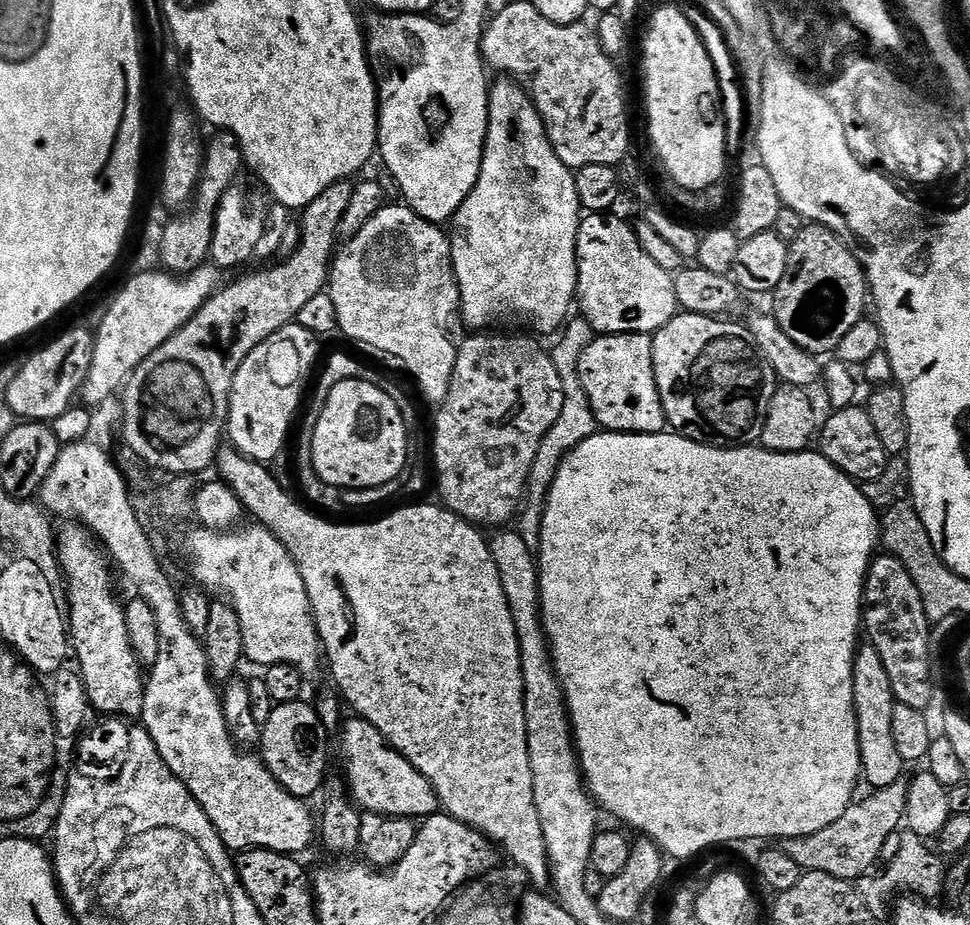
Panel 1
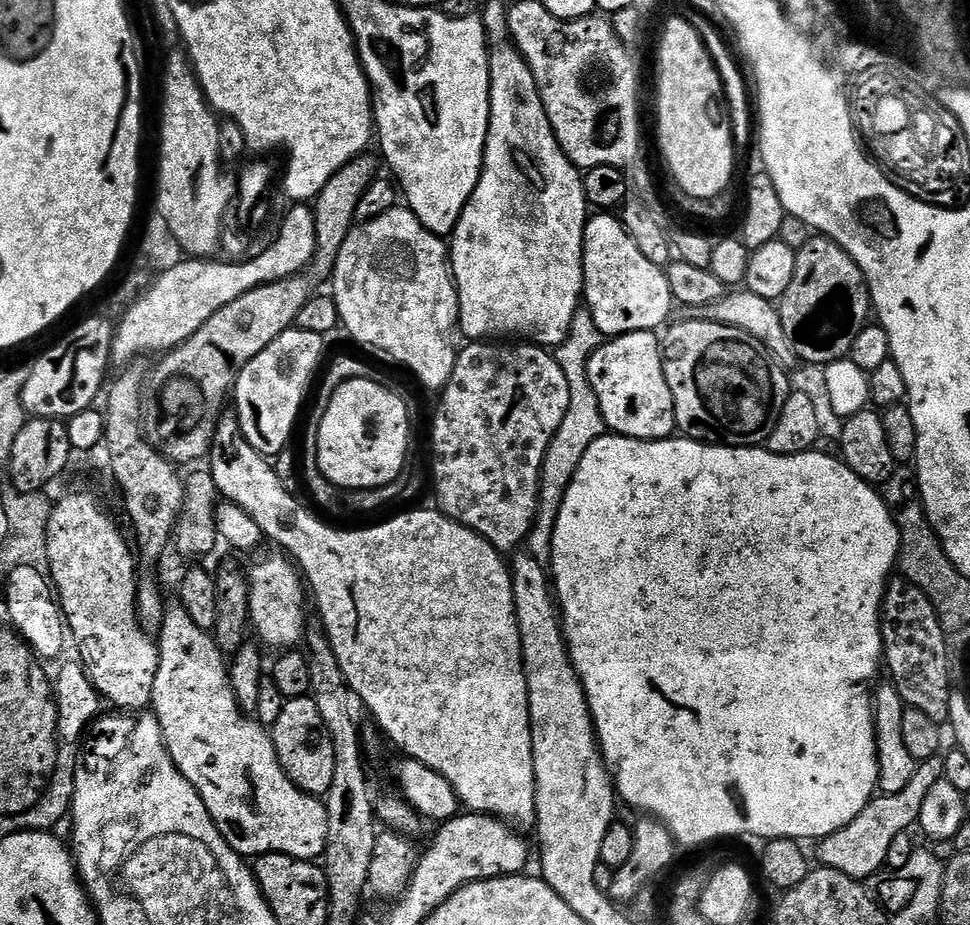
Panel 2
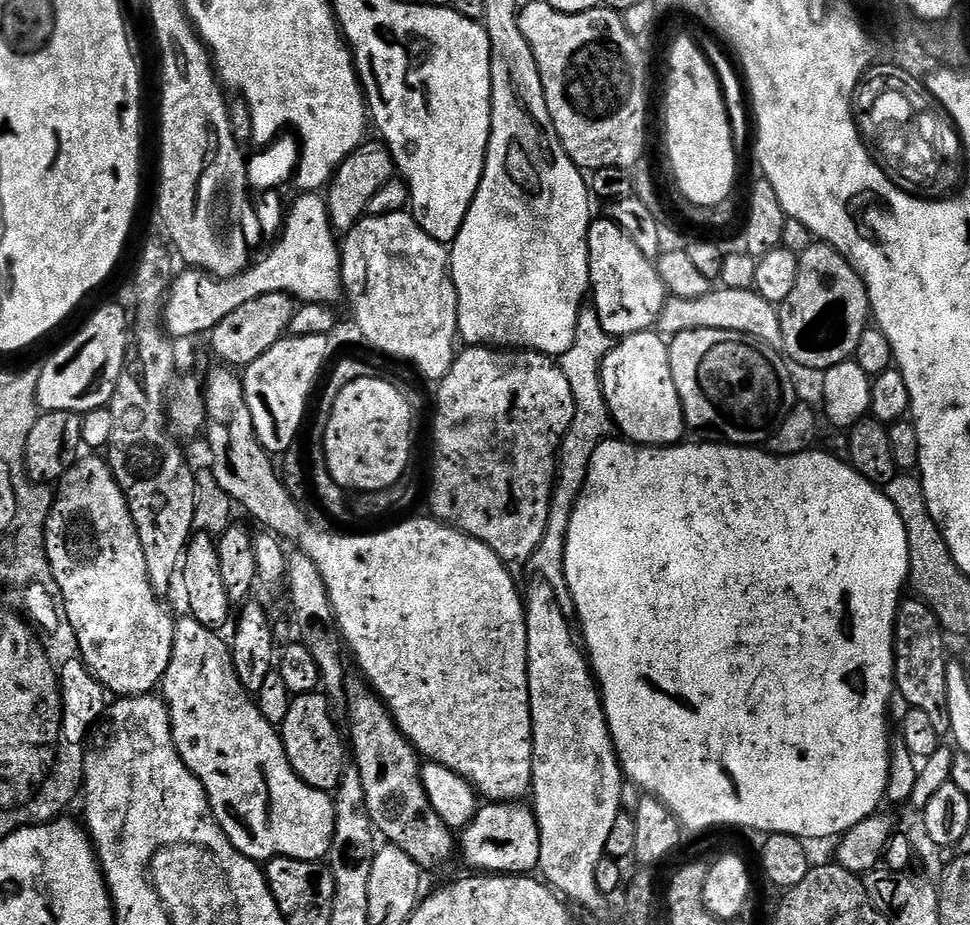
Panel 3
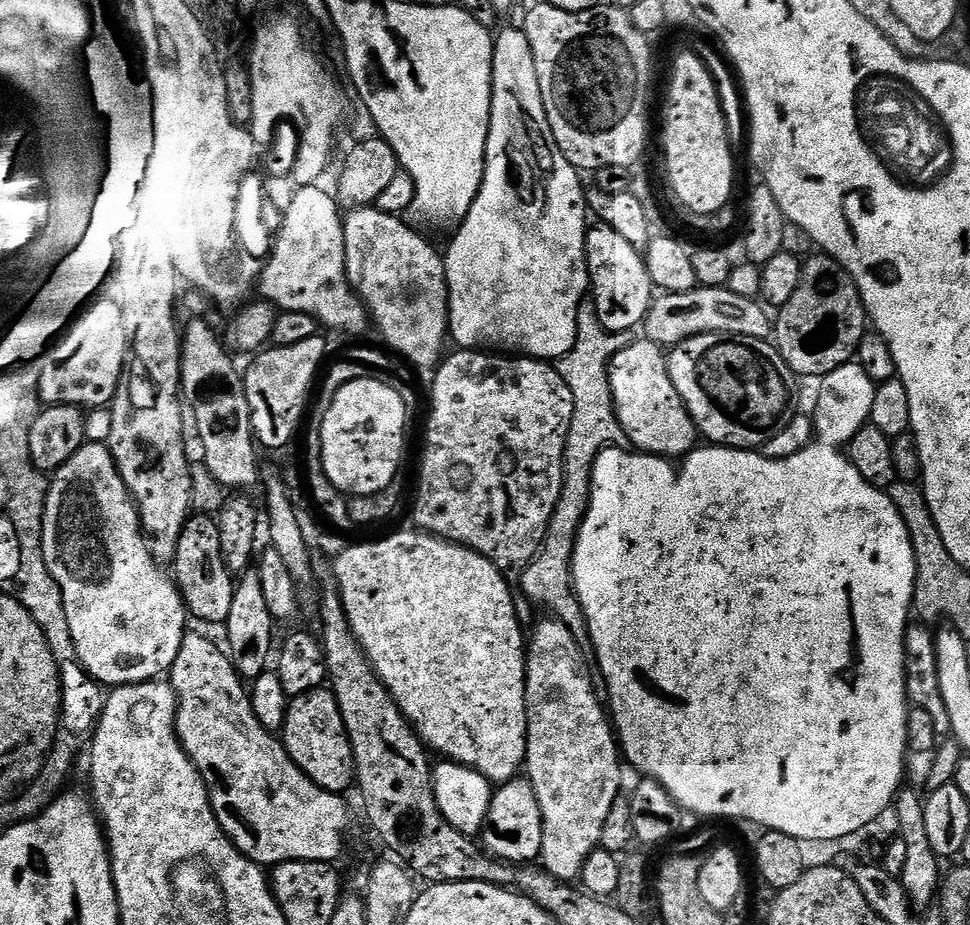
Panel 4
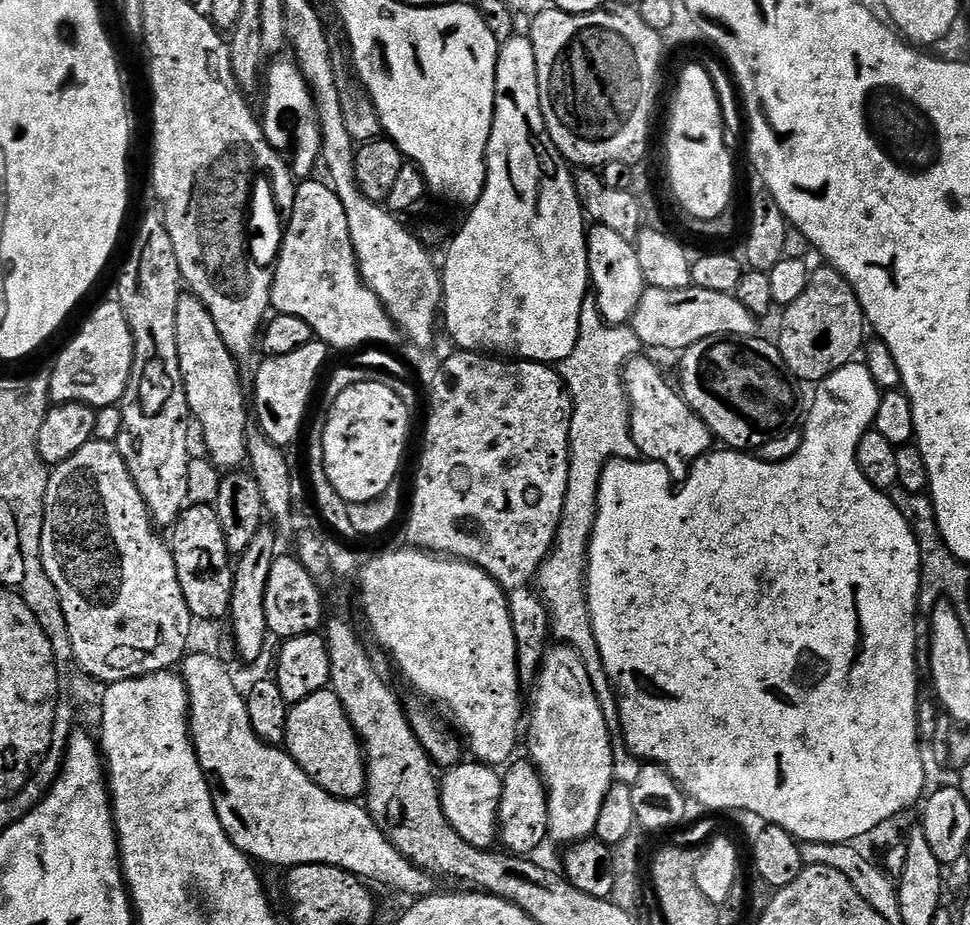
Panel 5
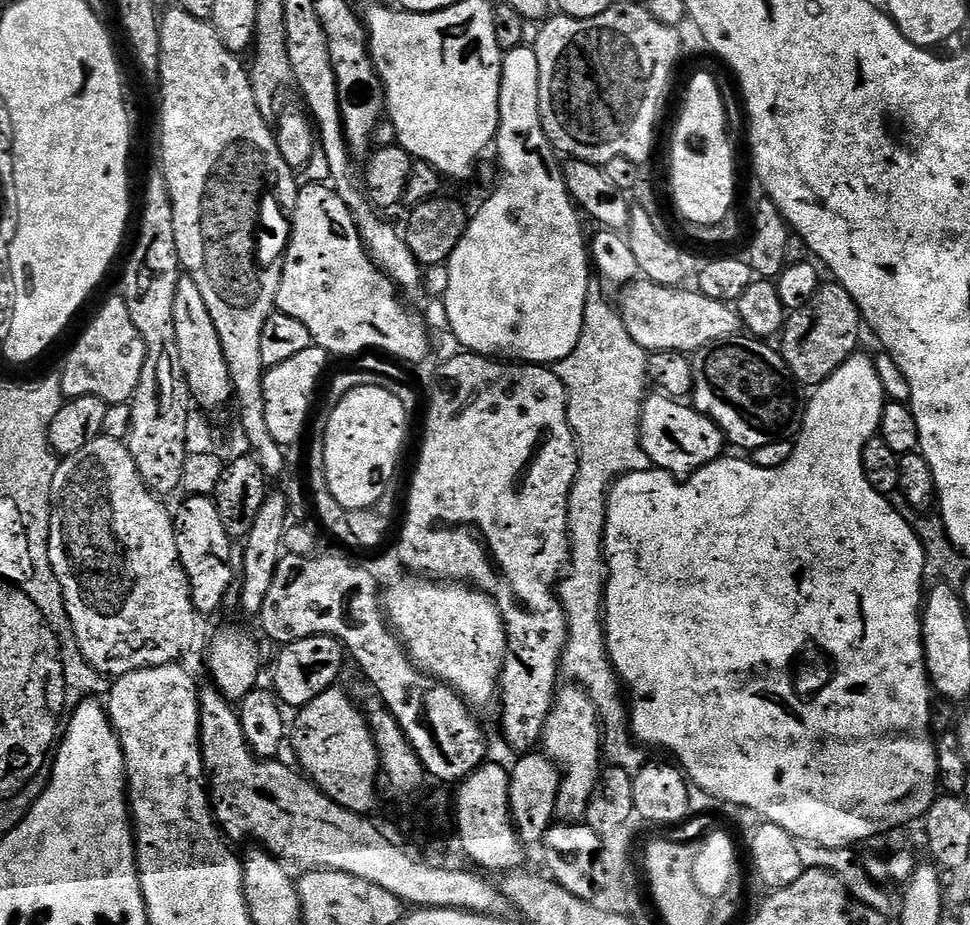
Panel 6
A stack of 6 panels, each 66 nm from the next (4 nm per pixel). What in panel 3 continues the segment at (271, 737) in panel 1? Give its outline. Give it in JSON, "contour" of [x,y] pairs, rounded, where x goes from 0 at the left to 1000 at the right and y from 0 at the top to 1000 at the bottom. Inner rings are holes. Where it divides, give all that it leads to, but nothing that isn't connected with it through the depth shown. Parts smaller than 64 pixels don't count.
{"contour":[[[316,748],[310,752],[302,752],[299,768],[295,768],[293,782],[288,784],[287,790],[293,801],[295,819],[299,828],[324,854],[342,858],[354,841],[357,827],[357,800],[346,788],[347,779],[344,777],[340,762],[333,748]]]}

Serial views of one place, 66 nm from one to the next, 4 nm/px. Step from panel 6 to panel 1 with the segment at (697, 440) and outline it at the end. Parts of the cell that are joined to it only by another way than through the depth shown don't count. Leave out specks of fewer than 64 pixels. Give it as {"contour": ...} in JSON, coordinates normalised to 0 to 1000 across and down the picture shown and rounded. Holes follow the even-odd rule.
{"contour":[[[669,360],[615,362],[598,385],[596,410],[620,464],[669,471],[689,463],[682,430],[678,426],[678,413],[674,409],[672,363]]]}

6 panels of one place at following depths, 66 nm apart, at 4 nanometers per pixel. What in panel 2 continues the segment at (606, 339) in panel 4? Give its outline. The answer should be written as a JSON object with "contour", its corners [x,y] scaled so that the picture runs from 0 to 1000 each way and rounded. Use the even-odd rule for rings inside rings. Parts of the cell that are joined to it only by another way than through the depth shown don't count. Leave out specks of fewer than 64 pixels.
{"contour":[[[599,331],[594,334],[588,348],[585,365],[571,381],[575,396],[579,396],[579,404],[584,404],[584,413],[588,417],[588,439],[584,443],[584,452],[579,452],[579,461],[573,466],[563,486],[563,495],[557,509],[557,547],[553,555],[553,565],[542,585],[543,596],[558,608],[568,606],[571,569],[590,514],[596,508],[604,486],[608,486],[610,479],[625,467],[621,443],[616,439],[616,426],[612,426],[612,417],[608,417],[606,408],[606,392],[620,371],[621,364],[608,335]]]}

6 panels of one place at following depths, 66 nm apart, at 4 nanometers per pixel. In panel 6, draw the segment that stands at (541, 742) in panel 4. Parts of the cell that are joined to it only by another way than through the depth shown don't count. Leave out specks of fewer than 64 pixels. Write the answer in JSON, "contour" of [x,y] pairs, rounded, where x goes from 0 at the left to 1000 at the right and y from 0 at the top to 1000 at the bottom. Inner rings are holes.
{"contour":[[[589,738],[582,744],[580,741],[573,749],[573,757],[563,776],[559,813],[579,836],[573,882],[581,889],[598,889],[602,886],[604,876],[608,871],[608,863],[621,838],[621,792],[612,759],[597,738]]]}

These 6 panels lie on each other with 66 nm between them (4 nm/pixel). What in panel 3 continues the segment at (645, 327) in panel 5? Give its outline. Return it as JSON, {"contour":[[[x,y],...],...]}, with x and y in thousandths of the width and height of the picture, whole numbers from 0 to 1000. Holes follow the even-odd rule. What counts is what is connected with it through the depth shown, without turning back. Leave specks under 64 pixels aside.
{"contour":[[[745,309],[735,310],[724,322],[686,323],[685,334],[680,336],[678,355],[686,364],[692,365],[707,357],[753,357],[766,363],[773,363],[780,372],[793,378],[803,377],[806,373],[806,352],[801,330],[790,326],[775,311],[753,314]]]}

